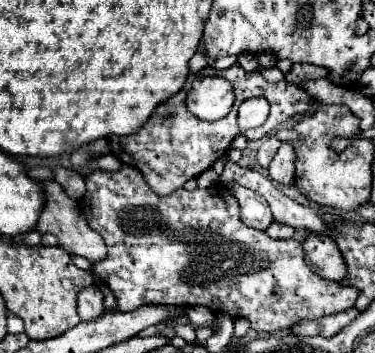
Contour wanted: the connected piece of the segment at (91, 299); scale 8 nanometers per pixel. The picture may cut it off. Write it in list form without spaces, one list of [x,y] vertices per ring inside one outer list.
[[[90,285],[78,295],[78,315],[82,321],[92,321],[104,315],[104,295],[98,285]]]

